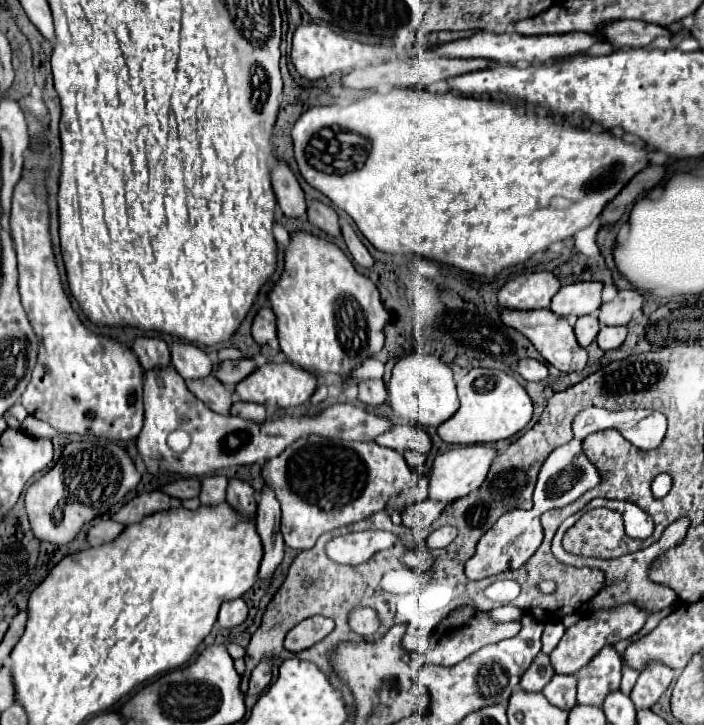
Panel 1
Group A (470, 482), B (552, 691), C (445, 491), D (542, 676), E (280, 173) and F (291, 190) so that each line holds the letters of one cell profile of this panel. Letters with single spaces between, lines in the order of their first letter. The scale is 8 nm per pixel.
A C
B
D
E F

